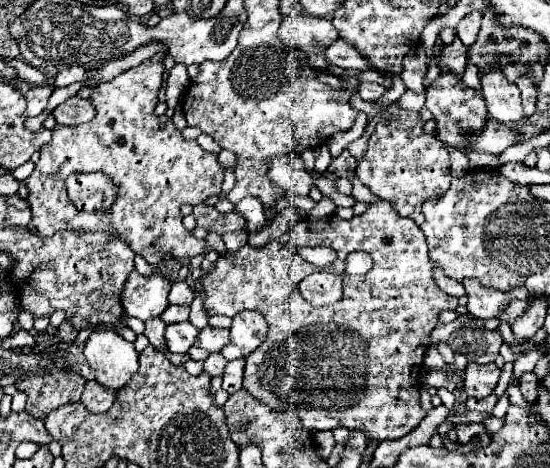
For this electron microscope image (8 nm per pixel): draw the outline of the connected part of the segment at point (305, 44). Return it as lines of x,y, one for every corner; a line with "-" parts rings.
284,17
280,27
280,37
286,47
300,51
300,55
314,55
330,47
340,33
330,19
324,17

